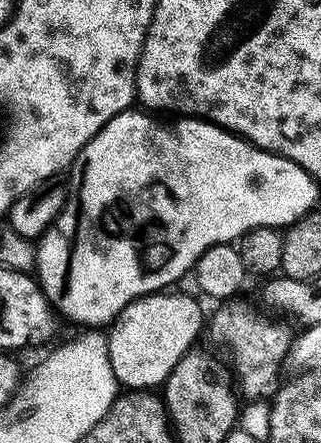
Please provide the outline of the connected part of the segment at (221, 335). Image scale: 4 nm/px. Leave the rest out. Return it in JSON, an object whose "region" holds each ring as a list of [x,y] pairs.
{"region":[[[236,301],[227,302],[226,308],[216,308],[214,316],[211,319],[209,316],[208,333],[210,329],[210,339],[216,346],[222,347],[226,343],[226,351],[230,354],[231,361],[234,362],[232,375],[236,380],[237,390],[243,396],[246,394],[247,400],[253,401],[265,396],[267,394],[265,391],[269,392],[279,382],[278,374],[282,371],[281,363],[287,362],[290,347],[296,335],[295,332],[290,332],[289,322],[279,321],[265,314],[257,315],[256,312],[250,311],[248,304],[232,302]]]}

